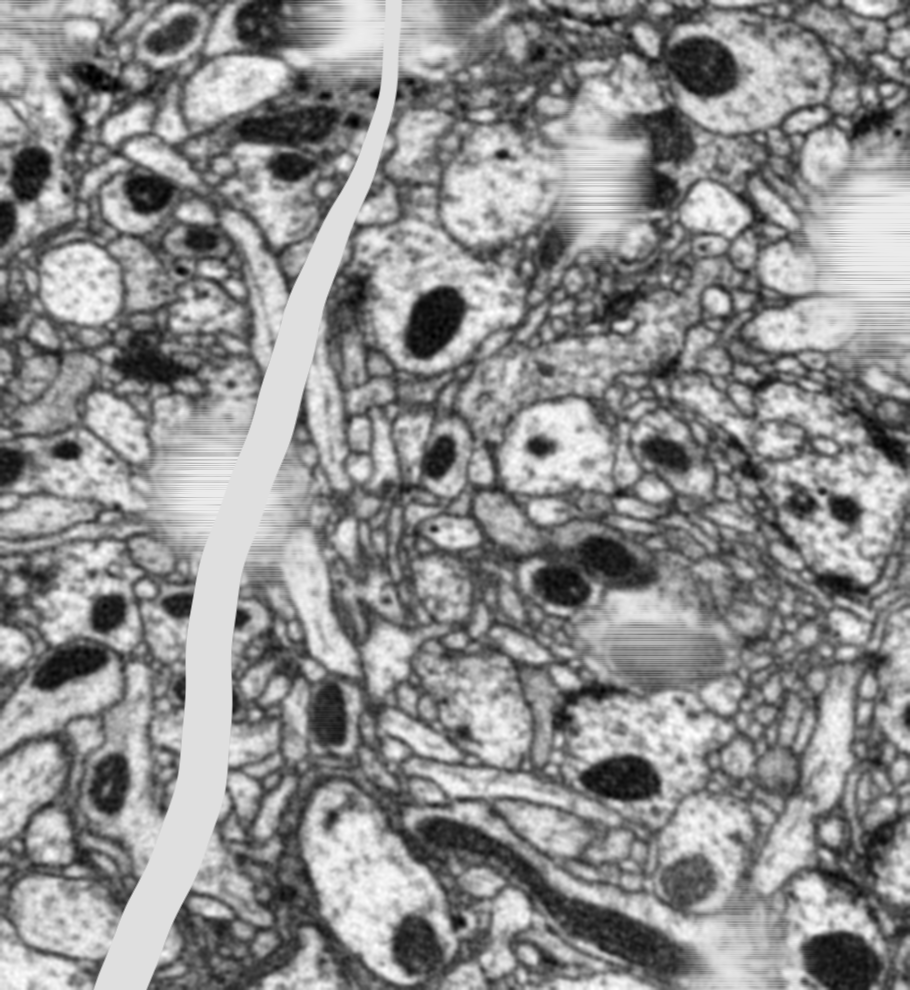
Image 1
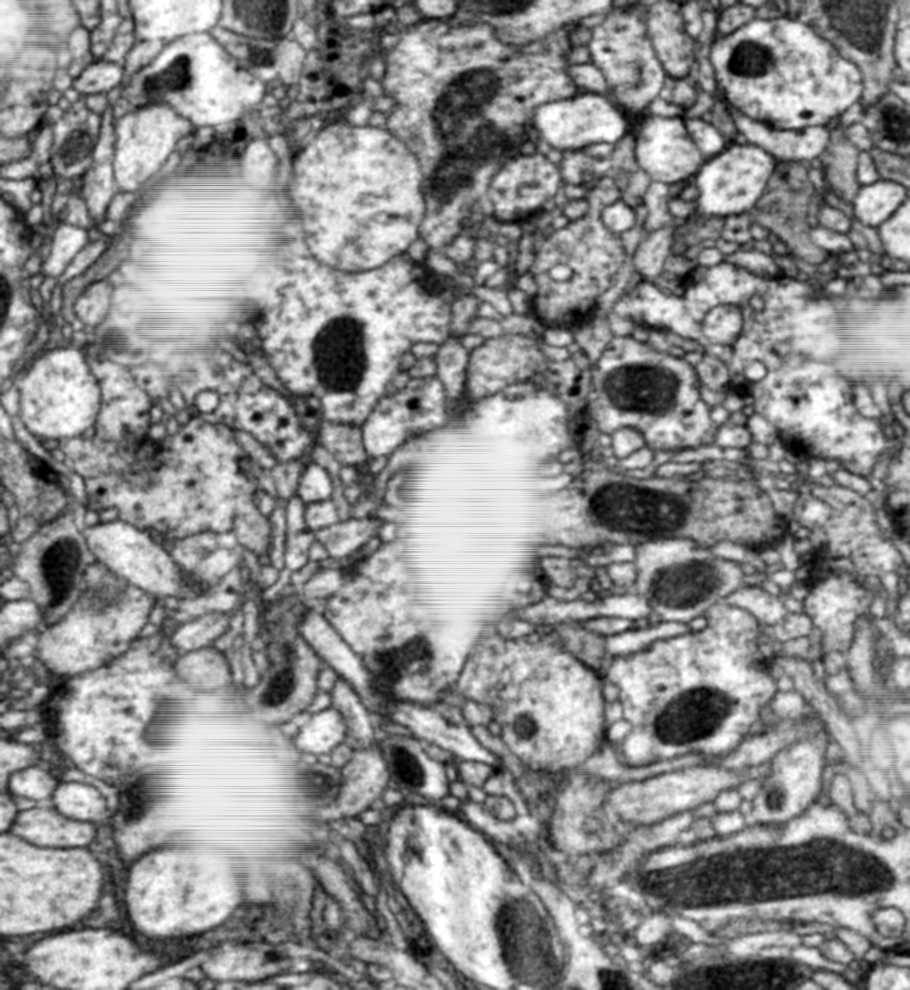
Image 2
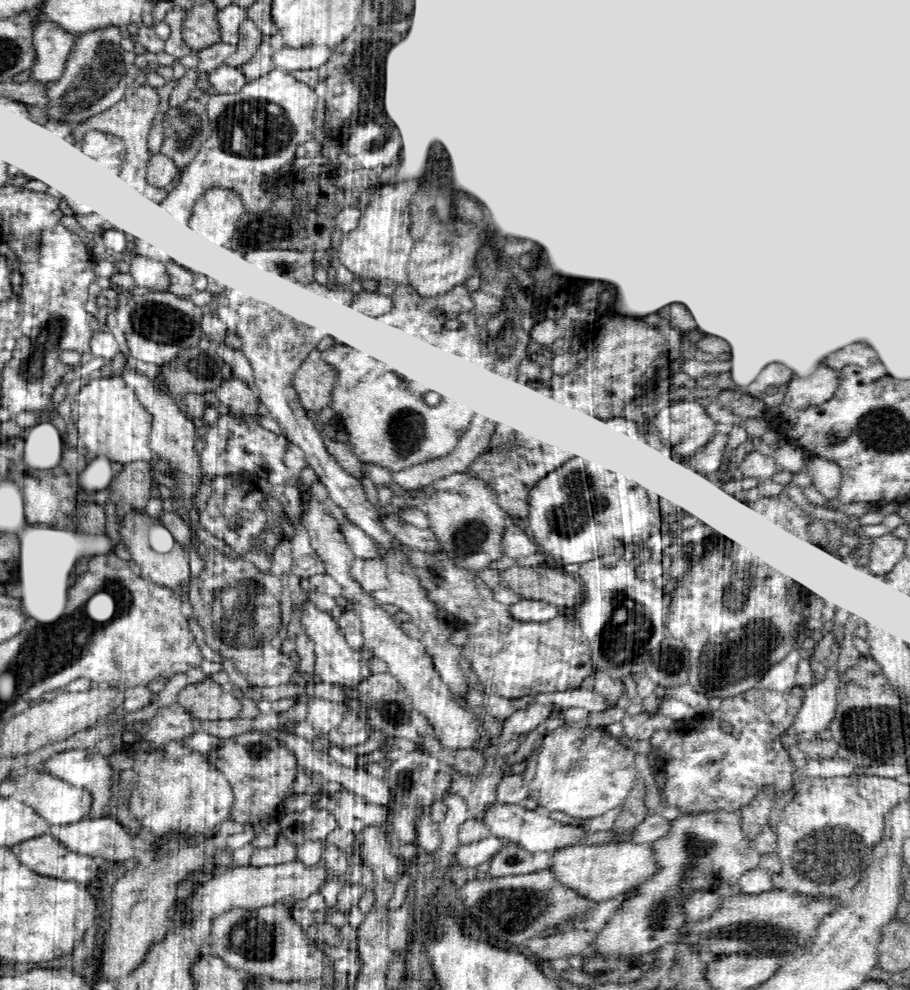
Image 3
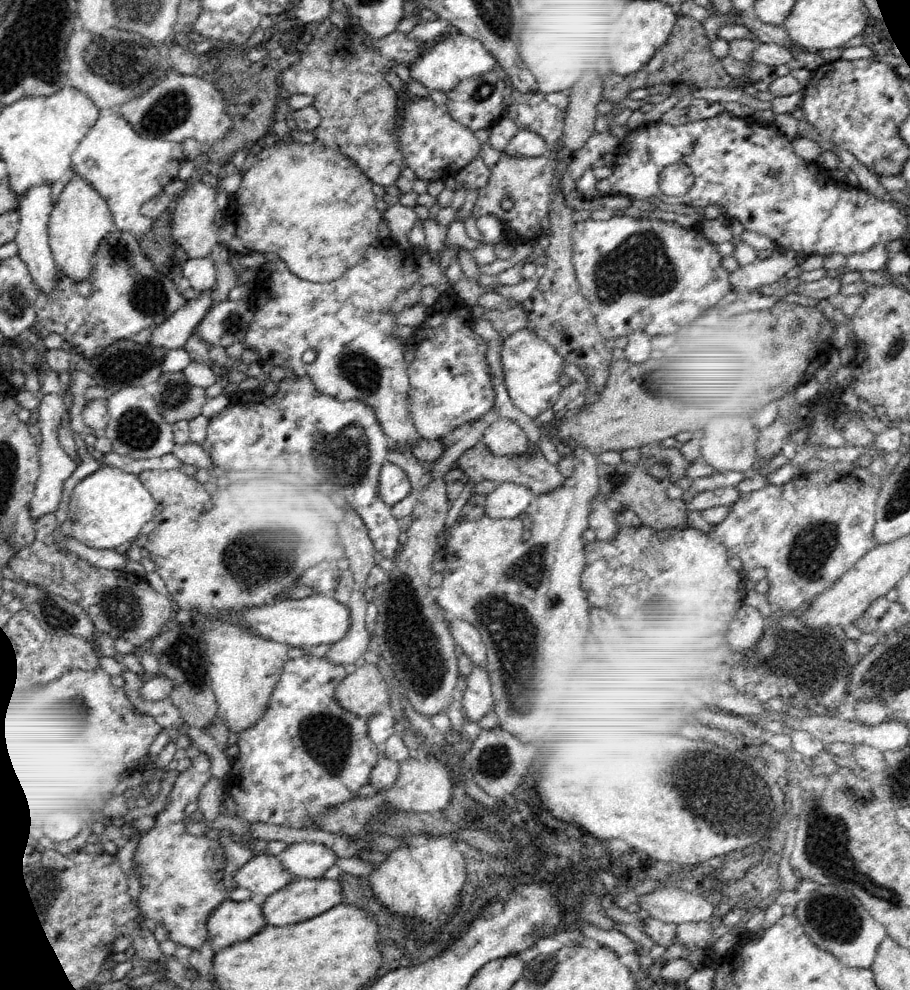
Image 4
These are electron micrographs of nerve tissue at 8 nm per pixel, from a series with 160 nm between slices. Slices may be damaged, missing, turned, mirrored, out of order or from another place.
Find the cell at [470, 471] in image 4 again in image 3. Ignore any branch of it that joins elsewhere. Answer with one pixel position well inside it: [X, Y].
[465, 517]

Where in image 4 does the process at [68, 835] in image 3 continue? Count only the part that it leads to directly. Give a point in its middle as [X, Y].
[302, 861]

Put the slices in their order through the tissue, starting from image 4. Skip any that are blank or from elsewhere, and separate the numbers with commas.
4, 2, 1, 3

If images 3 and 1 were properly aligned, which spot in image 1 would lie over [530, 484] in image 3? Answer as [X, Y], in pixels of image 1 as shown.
[525, 399]

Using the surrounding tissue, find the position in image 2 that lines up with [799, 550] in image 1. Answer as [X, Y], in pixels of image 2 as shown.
[774, 435]

